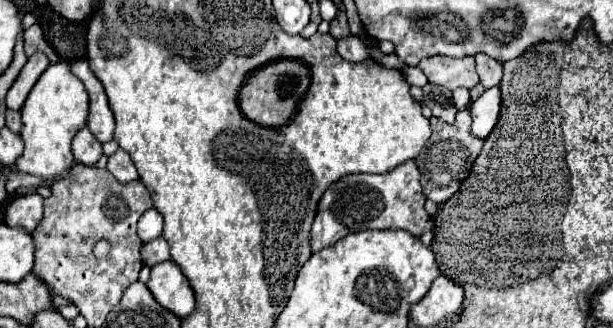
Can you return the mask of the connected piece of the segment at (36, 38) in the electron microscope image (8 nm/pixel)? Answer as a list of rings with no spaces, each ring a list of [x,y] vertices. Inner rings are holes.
[[[33,25],[33,27],[29,27],[29,29],[25,29],[25,55],[27,57],[31,57],[33,53],[37,53],[37,51],[41,51],[41,53],[45,53],[47,57],[49,57],[49,61],[51,63],[57,63],[59,61],[59,57],[55,55],[55,51],[47,45],[47,41],[43,39],[43,31],[41,31],[41,27],[39,25]]]

